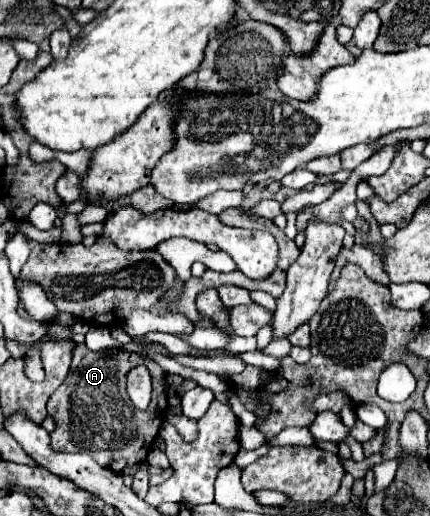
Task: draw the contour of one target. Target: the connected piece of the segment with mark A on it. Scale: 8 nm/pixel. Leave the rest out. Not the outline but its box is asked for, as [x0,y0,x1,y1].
[48,344,166,472]

